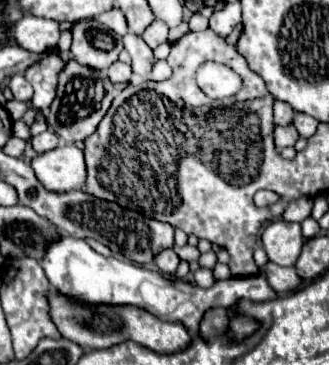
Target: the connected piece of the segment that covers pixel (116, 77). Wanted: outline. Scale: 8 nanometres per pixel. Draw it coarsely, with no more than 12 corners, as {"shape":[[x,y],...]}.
{"shape":[[120,61],[108,69],[112,83],[128,83],[130,65]]}

